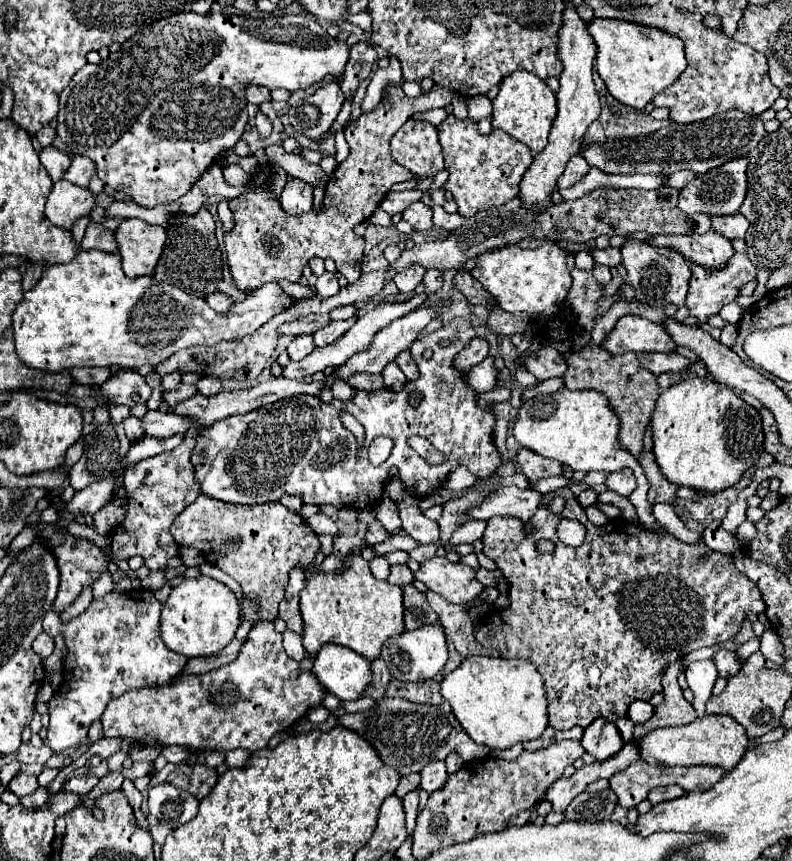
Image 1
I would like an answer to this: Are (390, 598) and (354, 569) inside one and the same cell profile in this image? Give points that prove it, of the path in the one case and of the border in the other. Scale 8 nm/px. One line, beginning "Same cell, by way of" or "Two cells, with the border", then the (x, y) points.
Same cell, by way of (369, 587)

